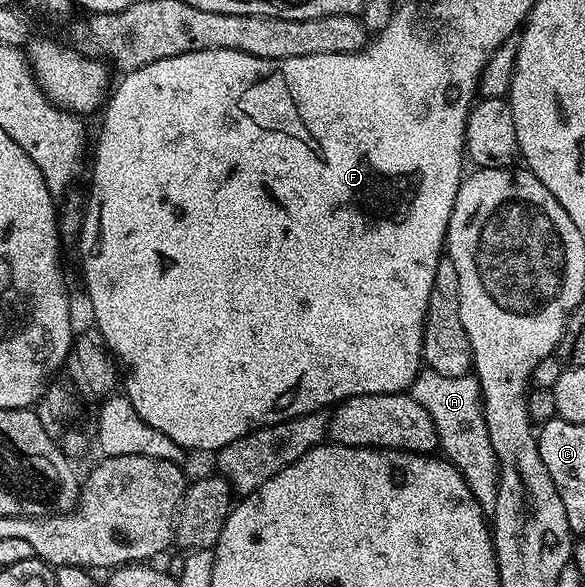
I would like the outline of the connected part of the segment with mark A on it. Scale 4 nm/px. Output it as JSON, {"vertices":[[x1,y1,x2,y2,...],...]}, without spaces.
{"vertices":[[423,368,410,386,409,392,419,404,427,408,432,423,435,424,438,447,442,455,467,480,472,495,487,516,495,508,498,495,498,458,487,432,484,407,481,401,481,387,474,375,463,377,445,376,428,368]]}

